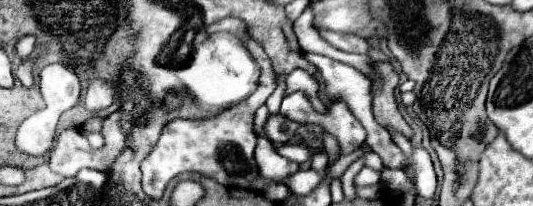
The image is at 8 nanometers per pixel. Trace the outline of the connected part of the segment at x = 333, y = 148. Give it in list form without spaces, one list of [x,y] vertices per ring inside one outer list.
[[[321,132],[323,148],[326,151],[329,161],[333,162],[337,159],[337,155],[339,152],[339,145],[337,144],[337,140],[328,132]]]

